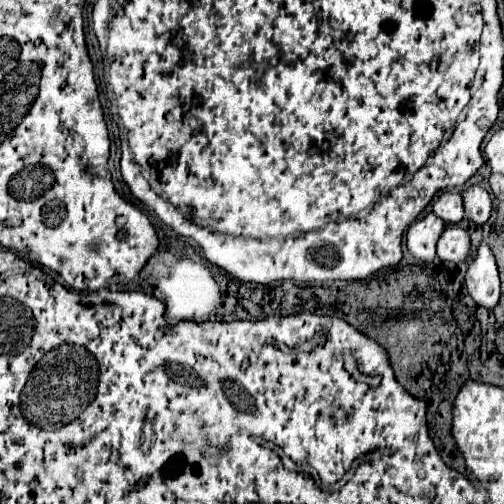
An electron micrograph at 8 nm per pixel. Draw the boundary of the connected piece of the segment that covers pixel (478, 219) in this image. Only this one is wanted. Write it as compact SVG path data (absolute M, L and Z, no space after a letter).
M470 186L464 194L464 210L466 210L466 218L472 220L476 226L486 224L486 220L490 218L490 210L492 210L492 198L490 194L480 188L480 186Z

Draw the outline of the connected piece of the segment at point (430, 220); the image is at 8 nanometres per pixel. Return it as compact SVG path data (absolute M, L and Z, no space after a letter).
M426 214L422 220L416 220L406 232L406 246L410 254L424 262L434 262L436 242L444 232L444 222L434 214Z

